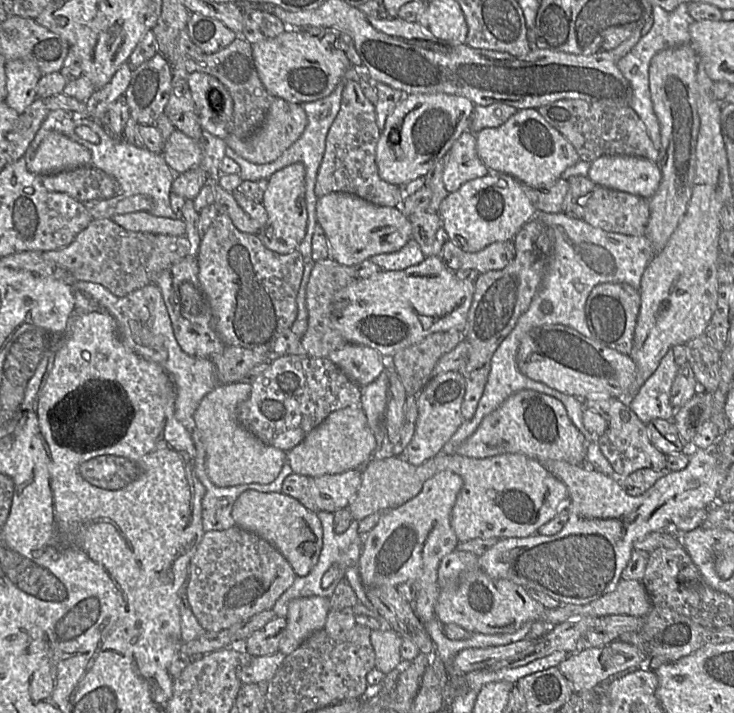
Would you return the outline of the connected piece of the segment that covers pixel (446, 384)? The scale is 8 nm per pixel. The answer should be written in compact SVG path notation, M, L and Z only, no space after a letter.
M459 371L446 372L430 378L416 396L418 417L415 432L401 457L410 464L419 466L442 451L444 445L464 421L462 403L465 389L465 380Z

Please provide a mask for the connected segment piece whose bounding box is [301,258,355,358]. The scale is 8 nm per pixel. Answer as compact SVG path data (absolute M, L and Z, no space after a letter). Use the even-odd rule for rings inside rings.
M331 258L319 260L314 263L305 291L308 321L307 330L301 336L302 354L316 358L328 357L331 352L348 344L340 332L333 327L330 317L330 304L333 296L354 280L345 271L344 265L339 264Z

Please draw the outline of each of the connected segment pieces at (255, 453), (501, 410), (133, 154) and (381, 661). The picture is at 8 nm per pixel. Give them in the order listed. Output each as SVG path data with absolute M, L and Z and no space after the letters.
M240 381L219 384L204 396L194 413L200 439L206 448L207 473L218 487L271 483L286 463L286 451L263 443L237 419L237 407L249 397L251 388L251 383Z
M520 390L509 396L488 414L476 431L460 444L454 454L469 458L487 458L505 453L524 454L539 462L563 460L585 464L586 439L569 419L558 399L534 390Z
M70 113L73 115L74 119L77 120L77 125L88 127L98 136L98 141L94 143L83 140L80 137L79 141L73 139L73 141L86 147L90 151L90 165L112 176L119 186L120 193L126 195L143 194L150 196L153 199L153 208L150 211L153 215L166 218L179 217L170 205L172 183L176 174L166 164L161 154L152 153L146 148L136 147L124 140L123 137L113 136L105 126L94 121L91 117L82 118L80 113Z
M393 630L372 631L370 636L371 644L375 652L375 667L384 674L402 664L400 646L402 637Z

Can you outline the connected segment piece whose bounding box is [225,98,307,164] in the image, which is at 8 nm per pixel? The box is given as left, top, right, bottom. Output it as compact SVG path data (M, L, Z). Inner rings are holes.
M275 98L260 128L250 137L238 138L229 134L227 146L254 164L266 164L279 158L302 135L307 126L307 115L301 104Z

